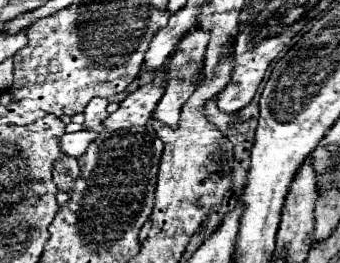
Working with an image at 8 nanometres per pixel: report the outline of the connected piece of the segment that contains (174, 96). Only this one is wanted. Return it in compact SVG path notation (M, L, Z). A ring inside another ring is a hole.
M197 29L195 33L189 33L177 51L169 57L165 71L167 71L167 85L165 93L153 113L155 119L175 127L179 121L179 111L183 103L189 99L189 95L195 91L195 77L199 75L199 69L203 67L199 59L205 55L205 47L209 43L209 33Z

